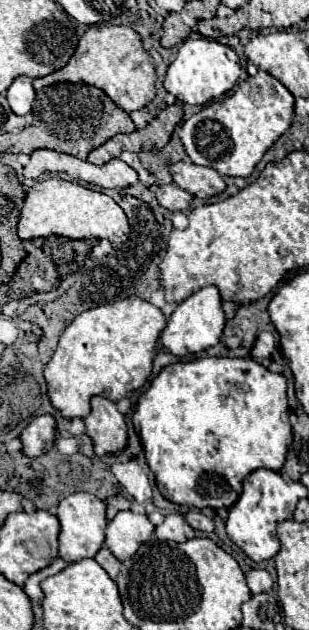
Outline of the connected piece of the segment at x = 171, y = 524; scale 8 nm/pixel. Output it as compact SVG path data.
M171 513L165 517L165 521L161 525L155 527L155 535L163 541L189 541L195 537L195 531L193 527L185 521L183 515L179 513Z

